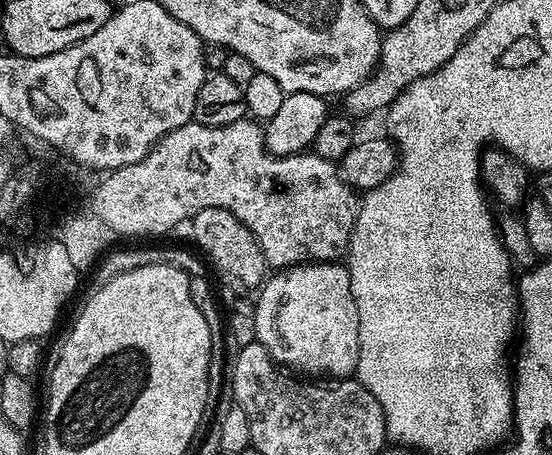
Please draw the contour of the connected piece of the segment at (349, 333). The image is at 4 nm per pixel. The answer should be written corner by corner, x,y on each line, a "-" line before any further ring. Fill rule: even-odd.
317,261
296,265
273,273
261,285
255,301
257,343
266,346
272,359
303,375
328,380
349,379
358,364
358,308
354,303
352,279
348,267
335,261

